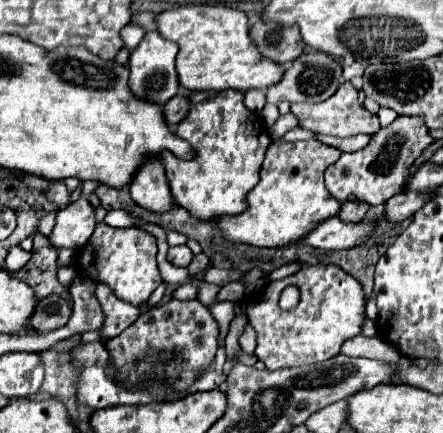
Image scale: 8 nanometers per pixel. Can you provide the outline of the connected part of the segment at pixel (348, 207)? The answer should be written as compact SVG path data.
M346 200L346 202L342 202L342 208L340 208L338 216L340 216L344 222L360 222L362 216L366 214L366 210L368 210L368 204L366 204L366 202Z

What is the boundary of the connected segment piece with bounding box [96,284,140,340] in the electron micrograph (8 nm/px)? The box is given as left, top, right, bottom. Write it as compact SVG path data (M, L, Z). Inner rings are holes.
M100 284L96 288L96 298L100 300L102 312L104 312L104 322L100 328L100 334L108 340L118 336L122 330L126 330L136 318L138 318L138 308L132 304L126 304L124 300L118 300L106 284Z

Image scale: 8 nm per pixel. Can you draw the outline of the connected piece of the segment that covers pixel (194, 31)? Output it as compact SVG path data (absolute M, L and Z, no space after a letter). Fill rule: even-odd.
M190 4L156 14L156 26L162 38L178 44L176 72L180 86L188 90L240 90L268 88L282 78L282 68L264 58L250 40L248 16L222 4Z

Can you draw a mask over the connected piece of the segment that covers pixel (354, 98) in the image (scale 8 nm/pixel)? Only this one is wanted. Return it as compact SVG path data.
M344 82L330 100L318 102L318 104L292 104L292 112L298 116L300 126L306 130L314 130L320 134L330 134L330 136L356 136L356 134L374 134L380 130L380 120L378 116L370 114L366 108L358 104L358 90L350 84Z

